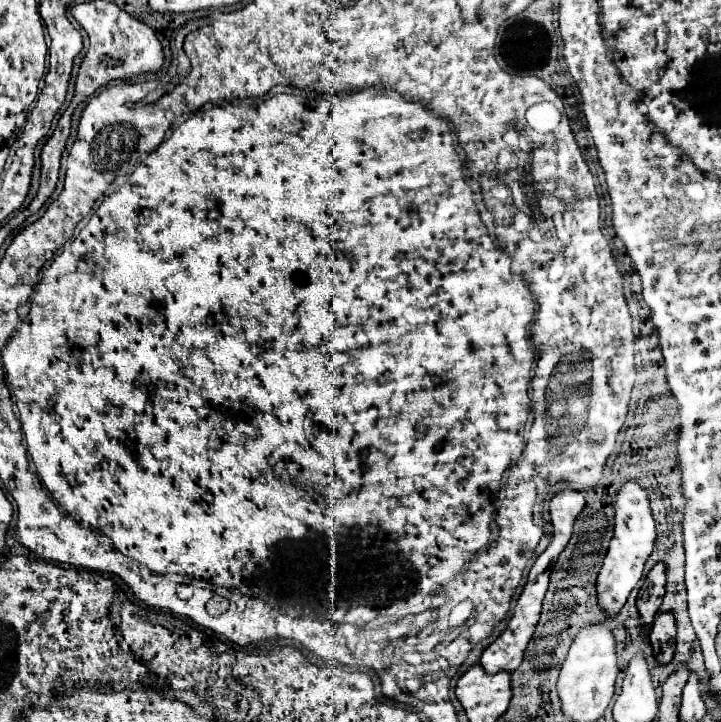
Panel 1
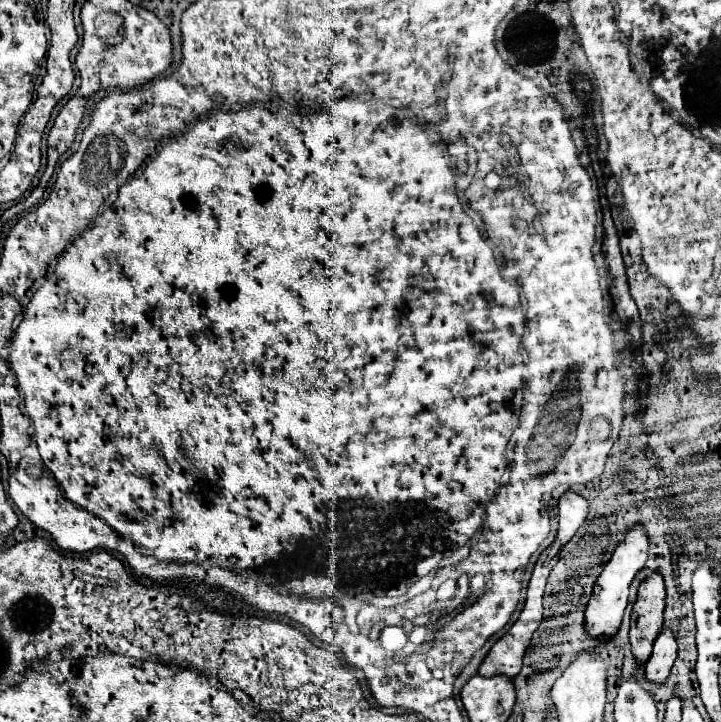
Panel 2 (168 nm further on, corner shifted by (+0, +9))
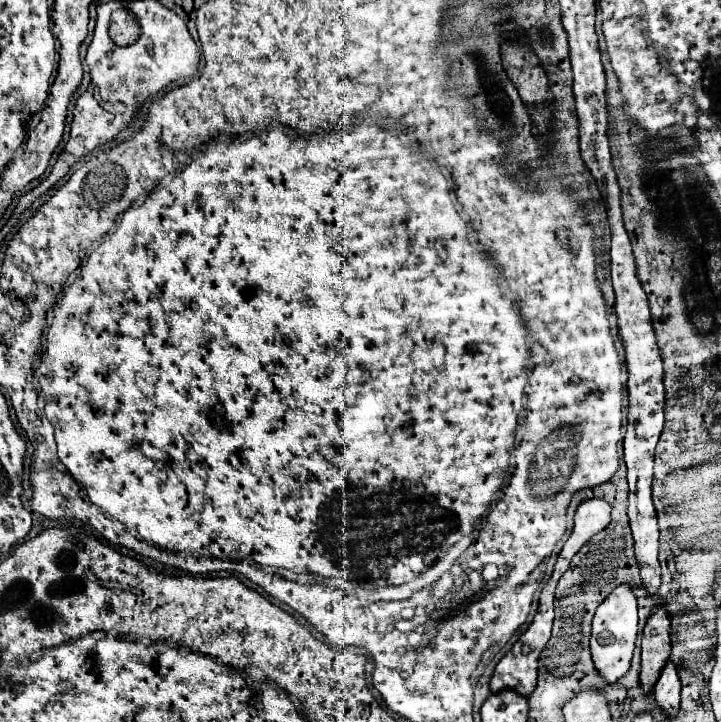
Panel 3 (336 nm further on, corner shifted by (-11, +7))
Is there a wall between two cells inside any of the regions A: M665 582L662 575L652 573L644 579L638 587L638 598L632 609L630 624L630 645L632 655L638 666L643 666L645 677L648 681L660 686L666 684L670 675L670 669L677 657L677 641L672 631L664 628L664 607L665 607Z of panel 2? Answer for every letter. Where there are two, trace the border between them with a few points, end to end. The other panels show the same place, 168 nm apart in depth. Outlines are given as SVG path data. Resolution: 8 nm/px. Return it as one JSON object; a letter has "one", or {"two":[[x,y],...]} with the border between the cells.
{"A":{"two":[[663,627],[652,645],[647,661],[642,665]]}}

